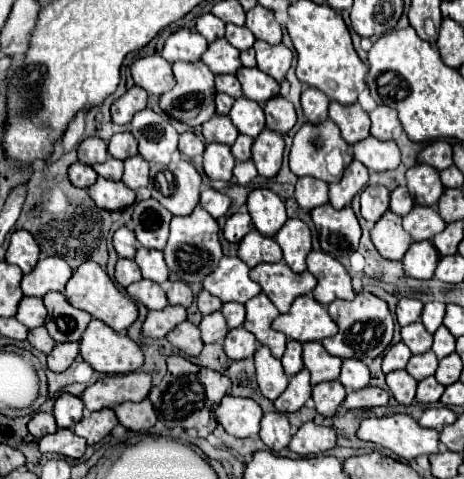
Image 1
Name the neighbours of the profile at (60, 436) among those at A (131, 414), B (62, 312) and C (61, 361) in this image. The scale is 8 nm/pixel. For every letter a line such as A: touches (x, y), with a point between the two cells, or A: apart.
A: apart
B: apart
C: apart

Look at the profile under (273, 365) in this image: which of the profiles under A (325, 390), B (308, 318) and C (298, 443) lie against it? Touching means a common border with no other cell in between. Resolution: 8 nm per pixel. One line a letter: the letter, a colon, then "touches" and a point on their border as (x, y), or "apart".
A: apart
B: apart
C: apart

